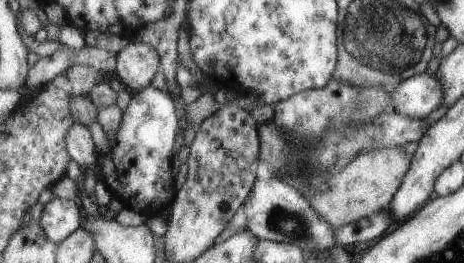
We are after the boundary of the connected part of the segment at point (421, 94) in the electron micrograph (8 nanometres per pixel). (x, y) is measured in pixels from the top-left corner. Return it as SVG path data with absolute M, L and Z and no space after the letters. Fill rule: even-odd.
M429 73L407 79L391 91L393 111L407 118L423 120L442 105L442 81Z

